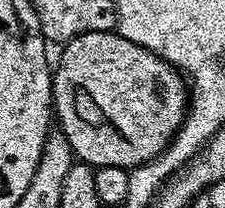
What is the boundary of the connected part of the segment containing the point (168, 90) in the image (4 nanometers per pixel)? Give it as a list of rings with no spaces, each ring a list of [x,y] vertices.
[[[92,31],[91,33],[85,33],[79,37],[72,38],[71,41],[65,42],[61,46],[61,49],[62,54],[59,55],[58,61],[56,57],[56,64],[52,69],[52,84],[54,86],[52,109],[56,114],[57,128],[68,139],[75,158],[79,162],[91,167],[111,165],[112,167],[120,167],[129,171],[136,168],[137,165],[143,165],[152,159],[156,159],[169,147],[171,141],[177,135],[179,127],[182,125],[182,120],[186,117],[188,108],[188,81],[183,74],[179,73],[174,66],[168,64],[162,57],[157,57],[152,51],[148,51],[128,39],[124,39],[117,31],[111,31],[109,33]]]

